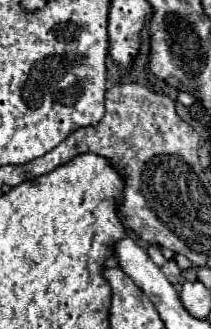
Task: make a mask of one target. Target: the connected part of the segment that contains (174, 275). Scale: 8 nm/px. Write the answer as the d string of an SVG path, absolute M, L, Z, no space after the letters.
M168 260L168 262L162 266L162 272L164 272L164 276L166 276L172 284L178 284L178 282L180 282L180 268L178 268L178 264L176 264L174 260Z

